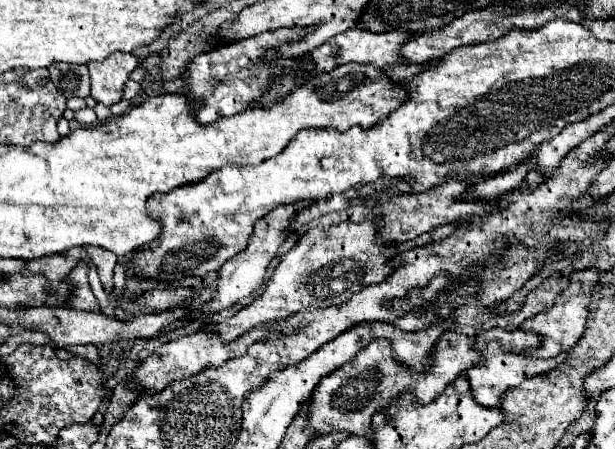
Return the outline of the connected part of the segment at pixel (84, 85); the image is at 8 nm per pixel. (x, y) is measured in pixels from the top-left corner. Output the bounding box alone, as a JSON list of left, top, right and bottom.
[49,62,89,98]

